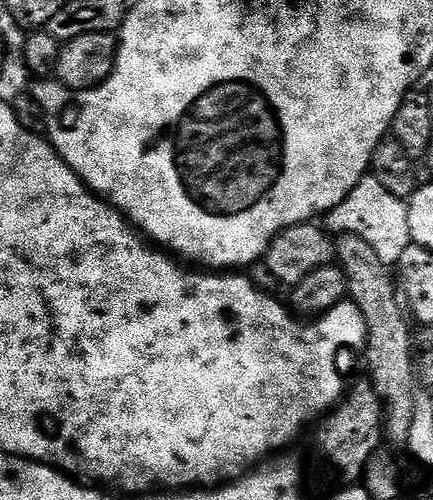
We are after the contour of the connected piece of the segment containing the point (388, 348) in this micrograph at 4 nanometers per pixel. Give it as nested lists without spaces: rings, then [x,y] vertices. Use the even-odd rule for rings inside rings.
[[[341,234],[336,241],[336,261],[346,276],[349,300],[358,309],[358,316],[366,327],[366,365],[370,368],[369,380],[378,393],[384,410],[384,437],[399,447],[405,446],[408,427],[412,425],[414,410],[414,343],[410,339],[410,325],[402,314],[403,302],[398,302],[391,270],[358,235]]]

